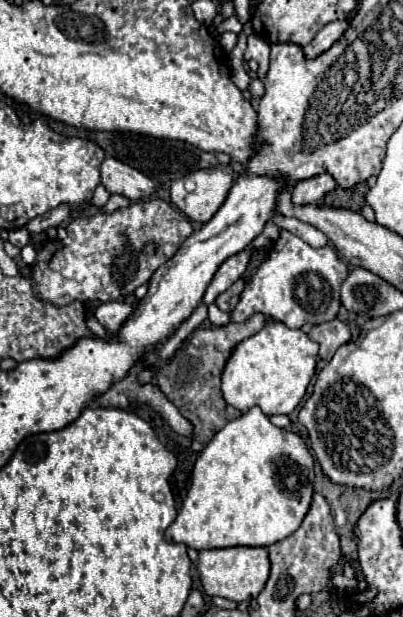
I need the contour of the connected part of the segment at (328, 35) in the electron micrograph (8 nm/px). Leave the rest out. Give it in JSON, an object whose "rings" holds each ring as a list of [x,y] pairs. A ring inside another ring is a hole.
{"rings":[[[340,20],[340,22],[330,22],[328,26],[324,26],[318,34],[316,34],[316,38],[308,44],[308,46],[304,46],[302,48],[302,52],[304,52],[304,56],[308,58],[308,60],[314,60],[314,58],[318,58],[320,54],[324,54],[342,34],[344,34],[344,30],[348,28],[348,20]]]}

